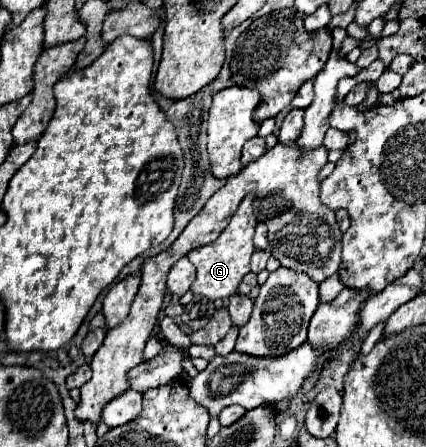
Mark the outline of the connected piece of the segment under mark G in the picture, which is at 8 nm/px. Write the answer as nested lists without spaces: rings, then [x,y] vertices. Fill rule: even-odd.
[[[246,195],[238,207],[238,211],[234,213],[234,217],[230,219],[228,227],[220,233],[220,237],[204,247],[192,249],[188,253],[188,259],[194,263],[196,267],[196,281],[192,285],[194,295],[202,295],[210,301],[216,299],[228,299],[232,295],[236,295],[236,289],[242,281],[242,277],[246,273],[250,273],[250,255],[254,253],[254,243],[252,243],[252,235],[254,229],[258,225],[258,219],[254,215],[252,203],[254,203],[256,195]]]

